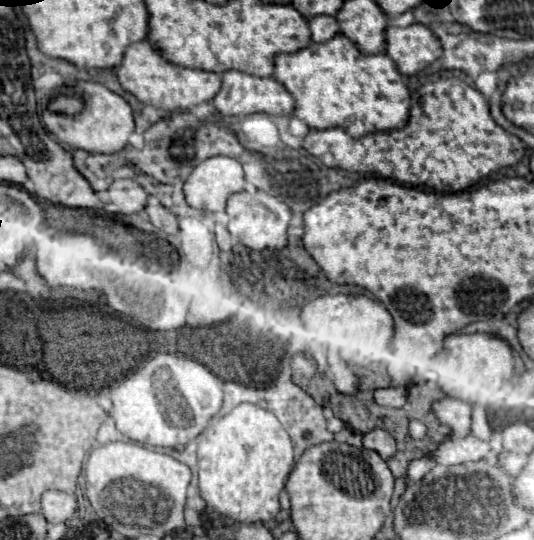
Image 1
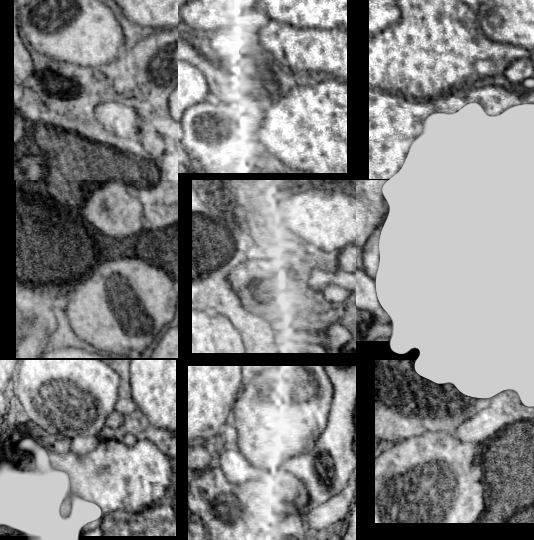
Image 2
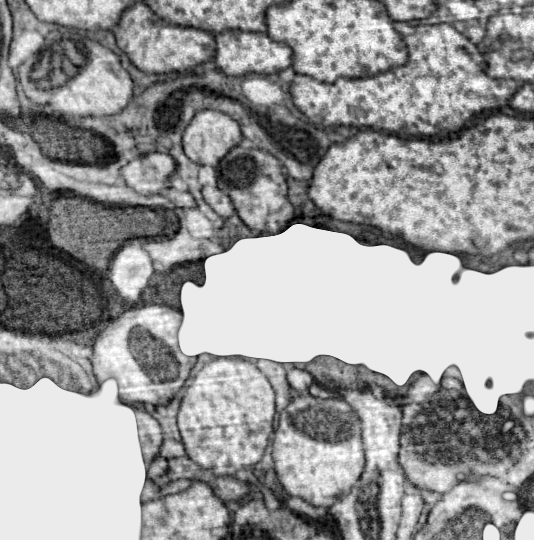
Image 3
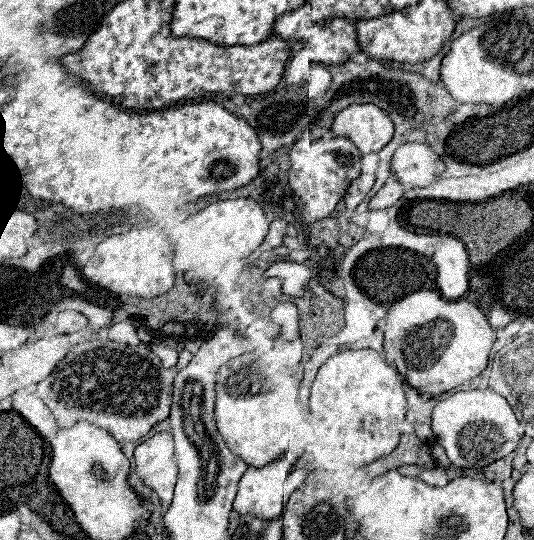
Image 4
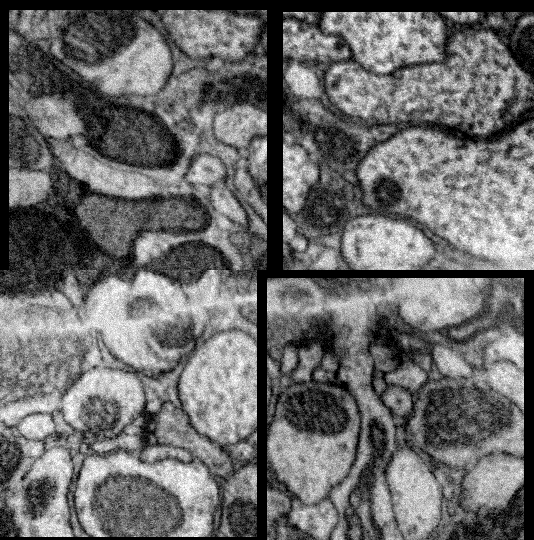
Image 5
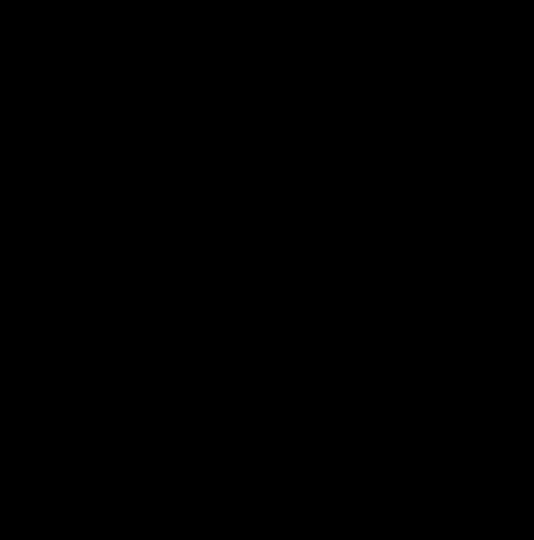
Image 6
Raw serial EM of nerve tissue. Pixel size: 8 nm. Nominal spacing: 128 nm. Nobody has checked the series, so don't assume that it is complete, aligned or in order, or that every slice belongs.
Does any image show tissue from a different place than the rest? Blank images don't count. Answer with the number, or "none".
none

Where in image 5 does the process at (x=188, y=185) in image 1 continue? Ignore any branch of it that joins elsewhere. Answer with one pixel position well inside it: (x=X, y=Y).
(x=237, y=126)

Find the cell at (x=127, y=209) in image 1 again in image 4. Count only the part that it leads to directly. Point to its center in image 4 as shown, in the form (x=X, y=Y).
(x=414, y=166)

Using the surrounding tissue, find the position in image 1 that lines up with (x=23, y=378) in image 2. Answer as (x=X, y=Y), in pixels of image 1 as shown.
(x=88, y=476)

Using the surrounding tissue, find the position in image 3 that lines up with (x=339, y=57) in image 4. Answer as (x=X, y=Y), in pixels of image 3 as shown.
(x=243, y=68)

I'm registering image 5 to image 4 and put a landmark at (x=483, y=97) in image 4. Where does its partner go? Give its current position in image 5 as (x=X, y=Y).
(x=119, y=89)

